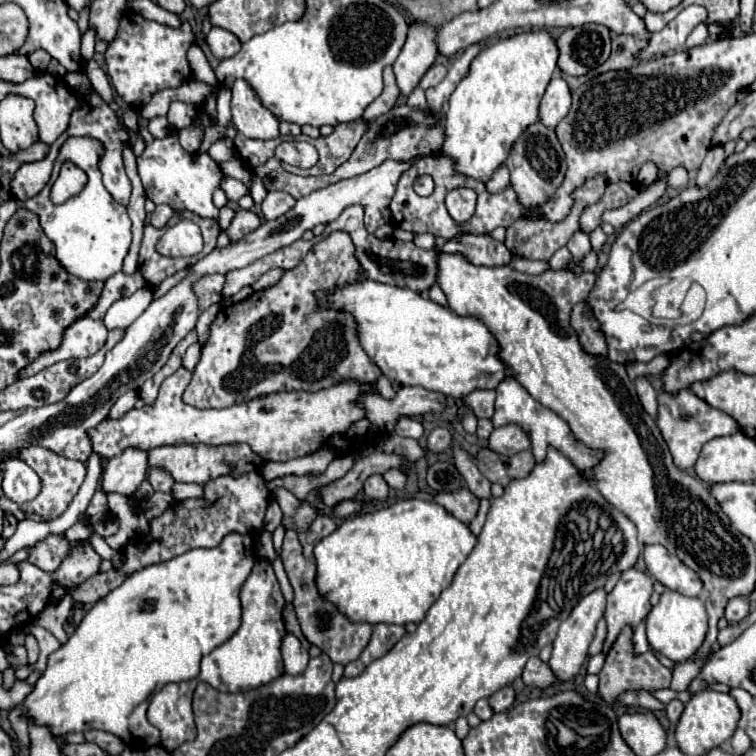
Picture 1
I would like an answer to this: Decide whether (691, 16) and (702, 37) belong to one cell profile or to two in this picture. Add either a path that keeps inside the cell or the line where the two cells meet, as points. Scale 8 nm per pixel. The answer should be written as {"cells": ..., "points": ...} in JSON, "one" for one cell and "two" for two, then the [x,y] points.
{"cells":"two","points":[[685,48],[685,42],[688,38],[688,35],[690,35],[690,33],[700,23],[706,22]]}

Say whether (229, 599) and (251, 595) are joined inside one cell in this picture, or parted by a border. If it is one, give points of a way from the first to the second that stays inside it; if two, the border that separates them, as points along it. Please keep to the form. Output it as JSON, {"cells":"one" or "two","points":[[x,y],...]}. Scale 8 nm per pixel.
{"cells":"two","points":[[212,651],[228,641],[240,628],[242,614],[241,586],[244,586],[249,574],[252,573],[253,566],[256,564],[258,557]]}

